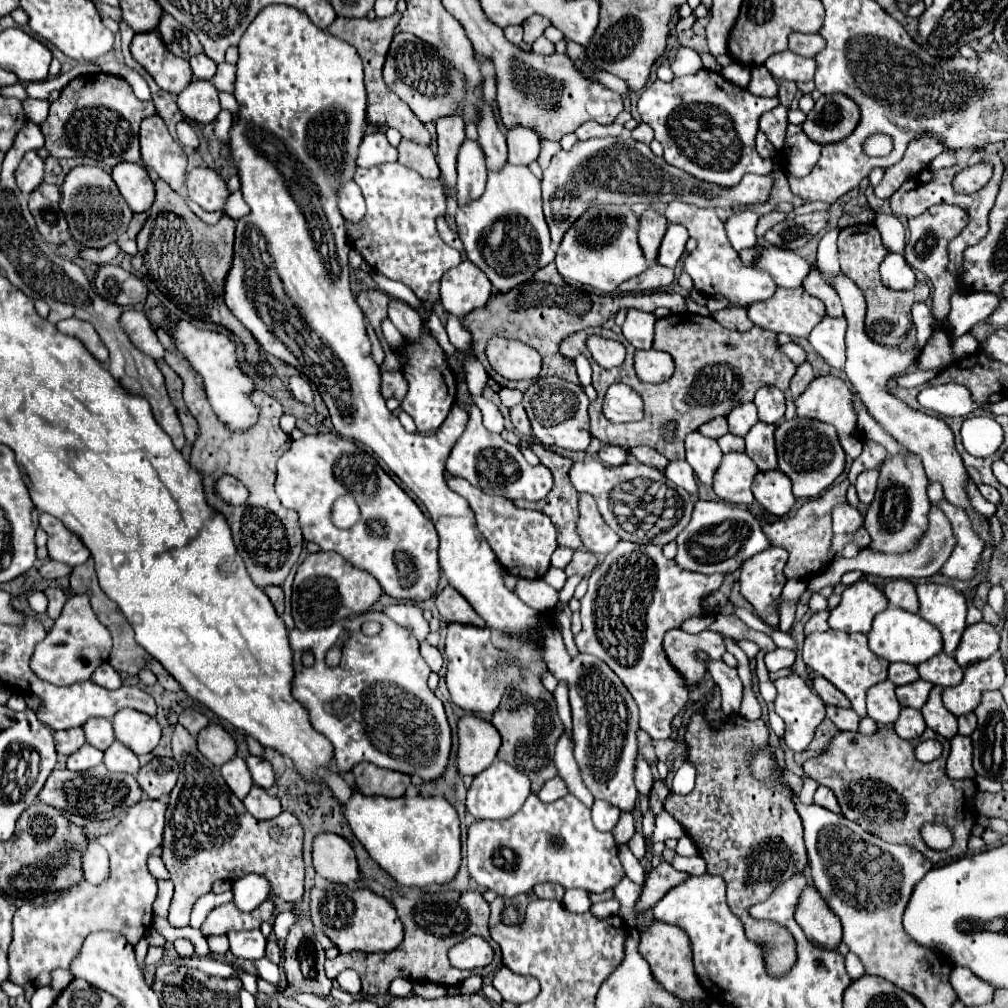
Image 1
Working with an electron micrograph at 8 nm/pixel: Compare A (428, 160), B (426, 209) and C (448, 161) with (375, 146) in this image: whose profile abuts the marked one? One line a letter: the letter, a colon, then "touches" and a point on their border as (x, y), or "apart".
A: touches (397, 154)
B: touches (377, 165)
C: apart

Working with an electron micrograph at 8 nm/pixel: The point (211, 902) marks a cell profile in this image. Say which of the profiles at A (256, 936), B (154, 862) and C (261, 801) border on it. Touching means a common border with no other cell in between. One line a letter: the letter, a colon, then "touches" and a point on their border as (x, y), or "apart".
A: apart
B: apart
C: apart

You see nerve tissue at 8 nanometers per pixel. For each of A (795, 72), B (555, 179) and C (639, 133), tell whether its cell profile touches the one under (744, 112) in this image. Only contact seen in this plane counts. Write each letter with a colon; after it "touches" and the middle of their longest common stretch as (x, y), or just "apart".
A: apart
B: touches (708, 180)
C: touches (650, 127)

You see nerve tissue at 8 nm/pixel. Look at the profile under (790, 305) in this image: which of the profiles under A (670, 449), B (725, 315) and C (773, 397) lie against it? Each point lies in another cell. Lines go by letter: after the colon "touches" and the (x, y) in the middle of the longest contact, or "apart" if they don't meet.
A: touches (766, 329)
B: touches (749, 317)
C: apart

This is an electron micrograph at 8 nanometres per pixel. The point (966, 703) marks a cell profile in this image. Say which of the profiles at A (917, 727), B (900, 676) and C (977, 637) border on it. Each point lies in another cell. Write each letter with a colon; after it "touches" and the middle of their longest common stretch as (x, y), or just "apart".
A: apart
B: apart
C: touches (980, 660)

